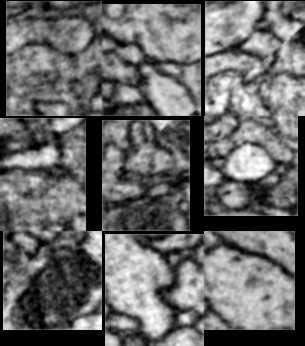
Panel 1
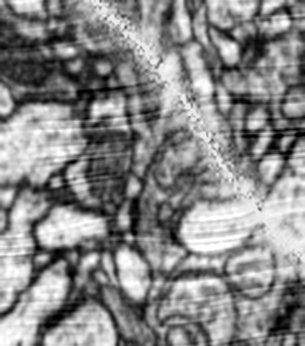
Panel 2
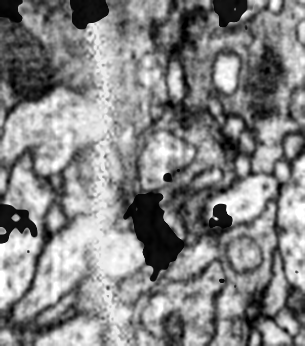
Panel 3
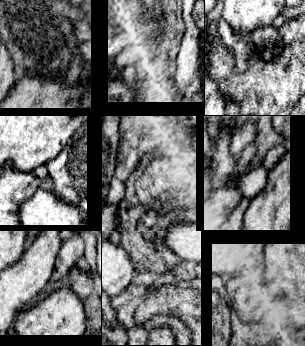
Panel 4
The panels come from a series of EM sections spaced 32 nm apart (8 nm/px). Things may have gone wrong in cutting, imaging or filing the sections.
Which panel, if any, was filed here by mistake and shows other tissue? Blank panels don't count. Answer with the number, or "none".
none

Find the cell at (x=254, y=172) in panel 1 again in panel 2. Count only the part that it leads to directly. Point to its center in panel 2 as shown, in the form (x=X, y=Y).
(x=135, y=275)

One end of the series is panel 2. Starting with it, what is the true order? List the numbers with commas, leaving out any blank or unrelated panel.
2, 4, 1, 3

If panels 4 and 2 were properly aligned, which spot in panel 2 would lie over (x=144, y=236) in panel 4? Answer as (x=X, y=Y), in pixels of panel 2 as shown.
(x=160, y=230)

